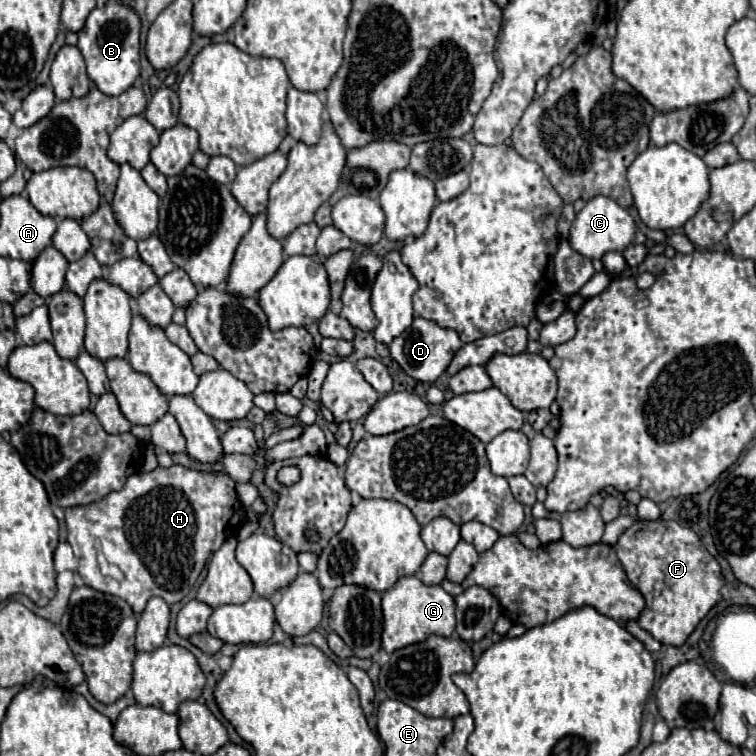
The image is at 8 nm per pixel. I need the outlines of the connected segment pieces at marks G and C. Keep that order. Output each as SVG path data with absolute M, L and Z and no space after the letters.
M418 577L400 579L390 591L382 595L382 615L384 615L384 633L382 633L382 649L386 653L394 653L396 649L404 649L404 645L414 645L426 641L430 635L452 637L454 635L454 599L442 587L428 587Z
M598 195L590 199L584 209L576 215L572 227L570 227L570 245L576 249L580 255L588 259L600 259L608 251L624 251L632 241L634 241L634 219L626 209L622 209L614 199Z

